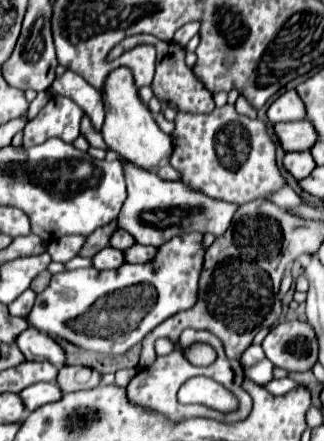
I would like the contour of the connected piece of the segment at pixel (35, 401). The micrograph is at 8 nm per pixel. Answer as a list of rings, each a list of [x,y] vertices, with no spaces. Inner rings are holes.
[[[44,382],[44,384],[32,384],[32,388],[24,388],[24,392],[20,392],[20,398],[24,400],[26,410],[34,412],[44,404],[58,402],[62,398],[62,392],[54,382]]]

